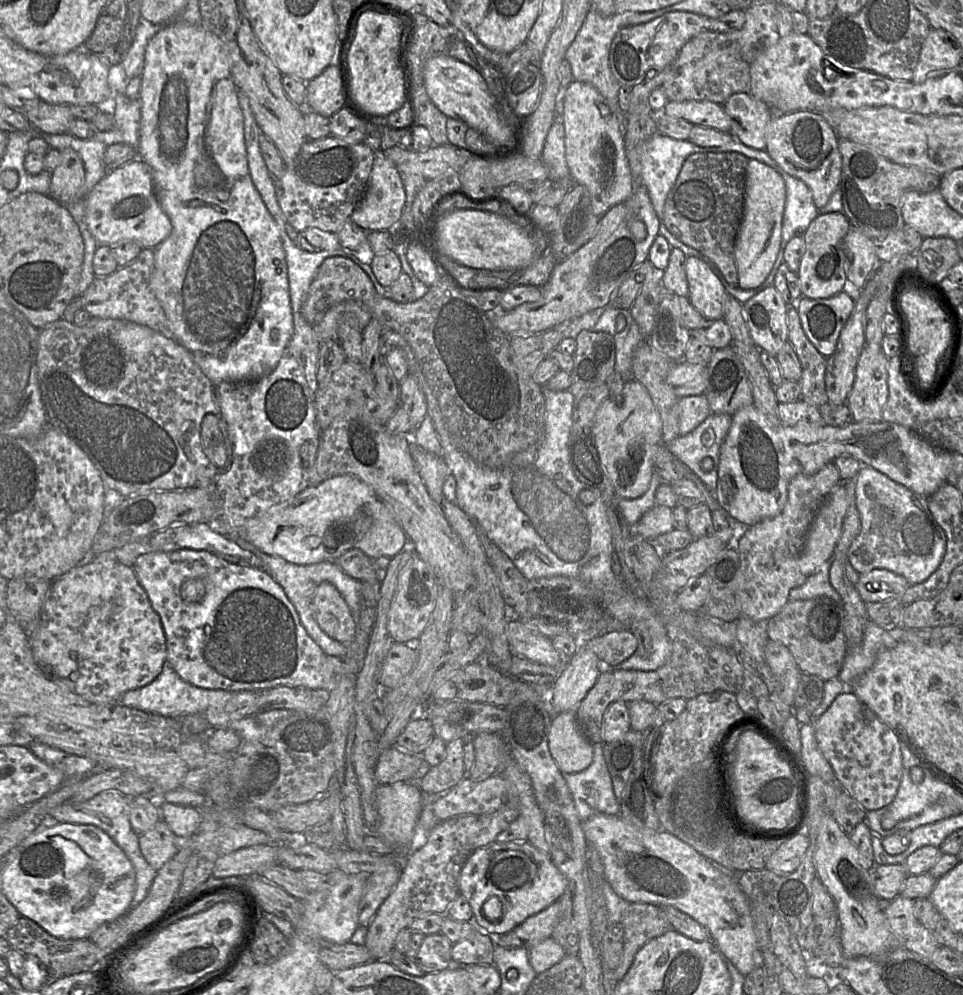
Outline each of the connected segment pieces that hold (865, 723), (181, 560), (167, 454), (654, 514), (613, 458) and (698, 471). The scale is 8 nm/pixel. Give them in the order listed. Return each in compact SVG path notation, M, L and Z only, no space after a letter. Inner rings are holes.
M850 688L812 724L818 748L831 765L836 782L866 811L883 808L895 799L903 774L898 736Z
M188 549L145 553L132 568L160 618L166 638L166 663L184 681L204 689L231 692L278 686L331 691L336 686L339 676L328 668L326 654L308 635L283 588L268 572L228 562L206 551ZM192 578L202 579L206 587L204 598L197 603L186 601L181 593L183 583Z
M96 317L82 324L74 324L72 320L61 318L40 330L36 365L42 401L50 426L71 438L86 453L98 470L107 490L114 490L123 497L129 497L141 493L210 486L213 480L228 468L228 465L214 464L205 453L201 440L203 418L207 414L219 413L216 384L203 374L188 351L175 339L147 326L121 319Z
M656 505L642 515L639 521L631 526L633 534L655 542L661 535L674 530L673 508Z
M628 380L621 395L606 399L595 414L592 434L616 496L624 499L642 496L652 478L657 447L663 444L661 417L645 386L636 380Z
M710 414L699 426L688 434L679 436L668 449L679 461L695 473L712 491L717 486L719 450L729 431L732 415ZM705 458L714 461L714 467L705 471L701 462Z

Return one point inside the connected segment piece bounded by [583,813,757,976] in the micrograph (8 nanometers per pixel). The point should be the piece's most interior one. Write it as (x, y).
(641, 865)

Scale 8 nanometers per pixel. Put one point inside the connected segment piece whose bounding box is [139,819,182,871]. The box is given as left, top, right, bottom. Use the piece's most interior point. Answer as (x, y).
(159, 844)

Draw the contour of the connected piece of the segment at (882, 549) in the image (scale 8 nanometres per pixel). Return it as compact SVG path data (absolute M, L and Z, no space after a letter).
M862 466L856 475L855 500L860 531L850 544L847 559L859 574L887 569L914 585L925 581L939 567L946 535L929 510L928 497L914 493L871 466Z

